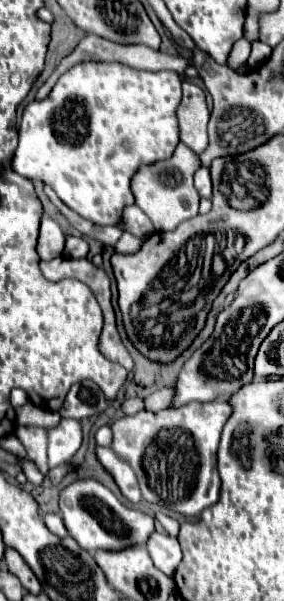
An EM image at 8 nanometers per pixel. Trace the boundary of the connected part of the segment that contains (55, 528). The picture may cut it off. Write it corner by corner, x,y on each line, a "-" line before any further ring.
49,513
49,515
45,515
43,519
45,519
45,525
47,525
47,529
49,529
51,533
55,533
55,535
59,535
59,537
69,535
67,529
65,529
65,525
63,525
63,519
61,519
57,513

